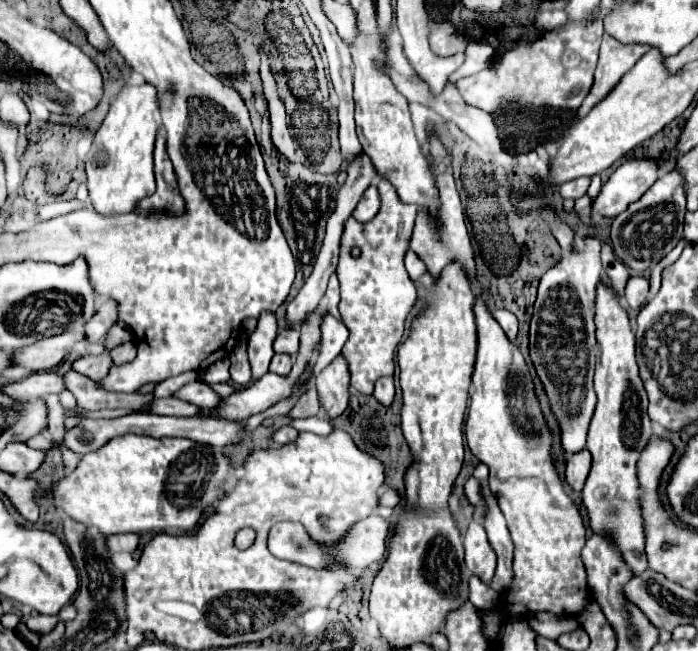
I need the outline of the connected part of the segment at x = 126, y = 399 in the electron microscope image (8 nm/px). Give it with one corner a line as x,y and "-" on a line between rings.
70,370
66,376
66,388
74,392
78,400
78,408
82,410
102,410
102,408
132,408
140,410
148,402
152,402
154,394
142,394
142,392
110,392
102,388
92,378
86,378
84,374

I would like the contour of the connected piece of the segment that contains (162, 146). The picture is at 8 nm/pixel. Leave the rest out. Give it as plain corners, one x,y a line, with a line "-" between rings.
160,128
156,150
154,150
154,172
156,172
156,192
148,198
142,198
134,206
134,214
170,214
180,216
186,214
186,202
180,196
176,172
166,154
166,132

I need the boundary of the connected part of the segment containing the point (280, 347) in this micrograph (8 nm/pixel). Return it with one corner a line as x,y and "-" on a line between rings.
292,328
280,330
274,342
274,352
286,352
296,356
296,346
298,346
298,334

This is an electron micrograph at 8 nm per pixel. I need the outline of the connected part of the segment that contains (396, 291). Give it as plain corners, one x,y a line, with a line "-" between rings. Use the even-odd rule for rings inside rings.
380,178
378,180
378,192
382,198
382,206
378,210
378,214
370,220
370,222
358,222
356,218
348,218
344,222
344,230
342,230
342,238
340,238
340,262
336,268
338,280
340,280
340,316
342,322
348,326
350,330
350,338
346,340
342,354
350,366
350,384
352,388
356,388
360,394
372,394
374,390
374,382
382,376
392,376
394,374
394,358
396,358
396,348
402,342
404,336
404,324
408,314
412,312
416,300
418,300
418,292
414,282
410,280
406,268
404,268
404,254
408,250
408,238
412,238
412,222
416,220
416,210
418,206
410,206
404,204
398,198
396,188
386,180
-
358,246
362,250
360,258
352,258
350,250

